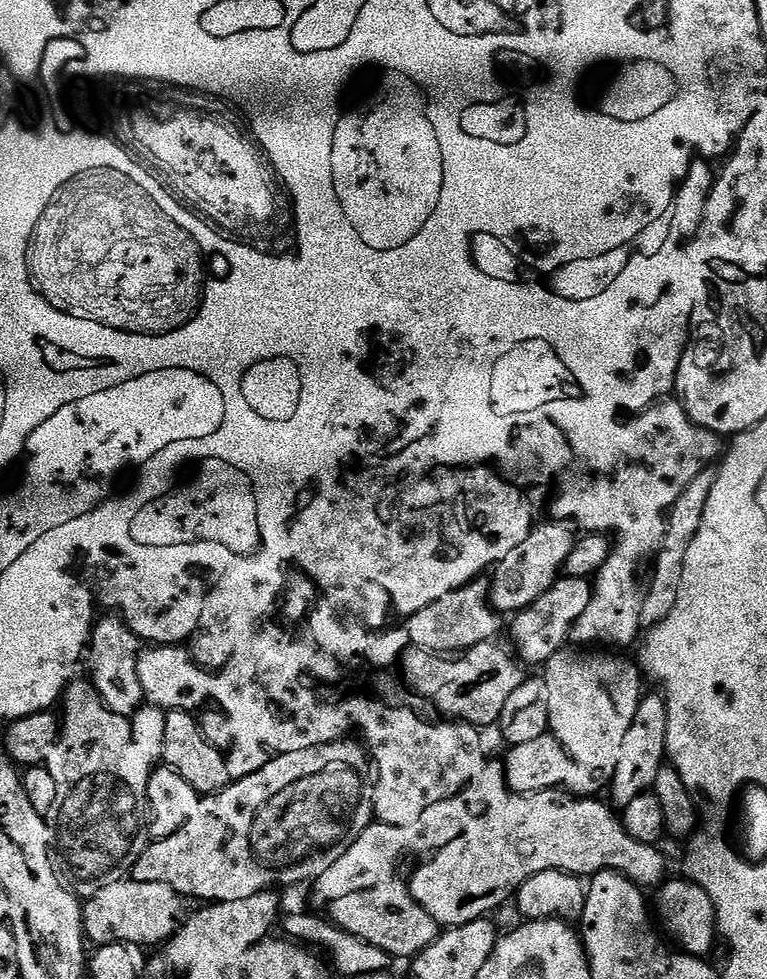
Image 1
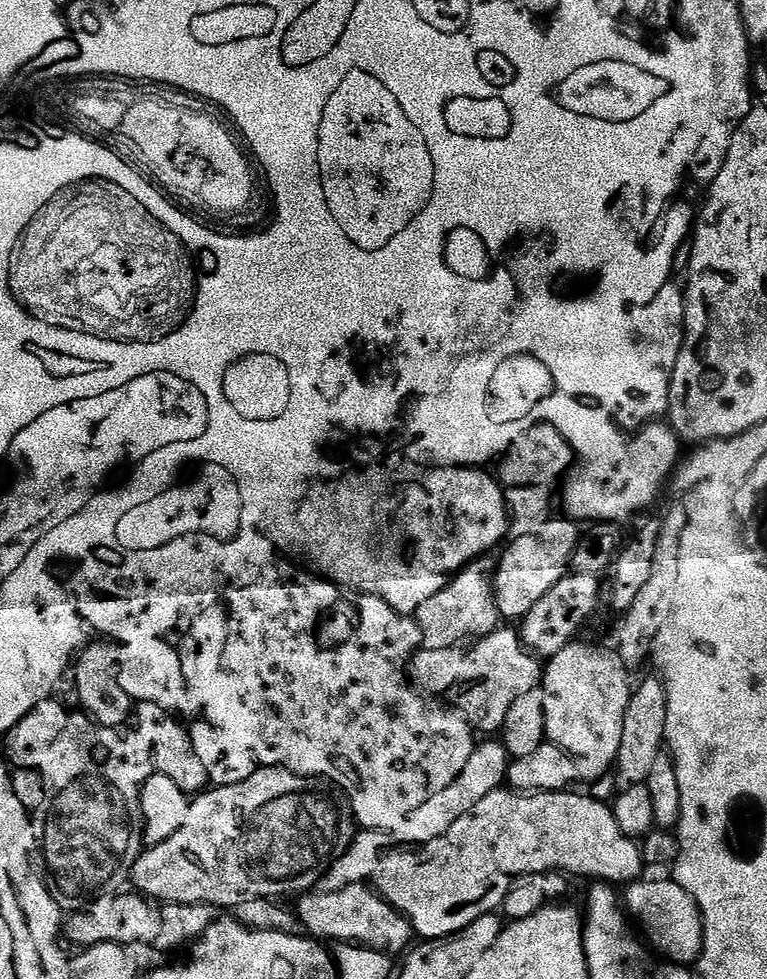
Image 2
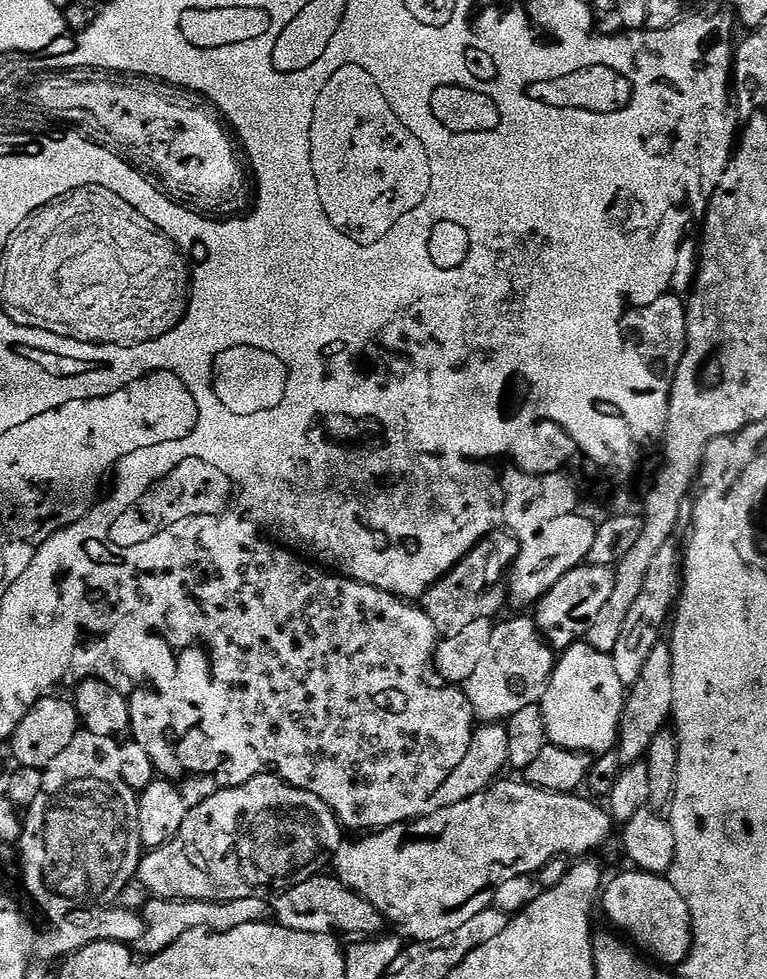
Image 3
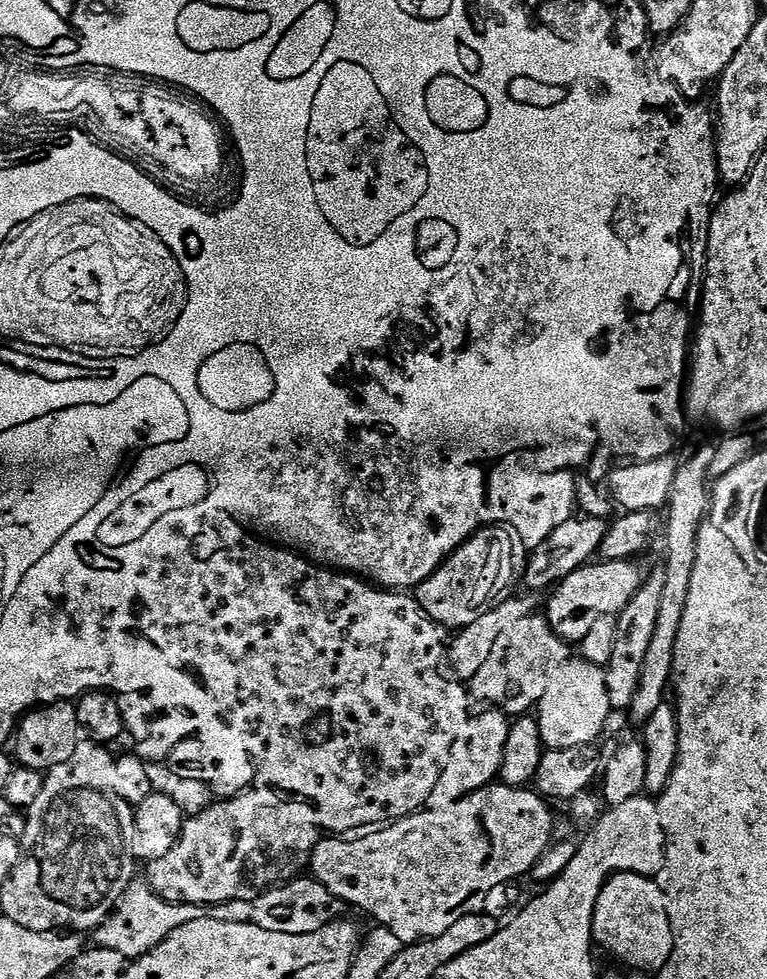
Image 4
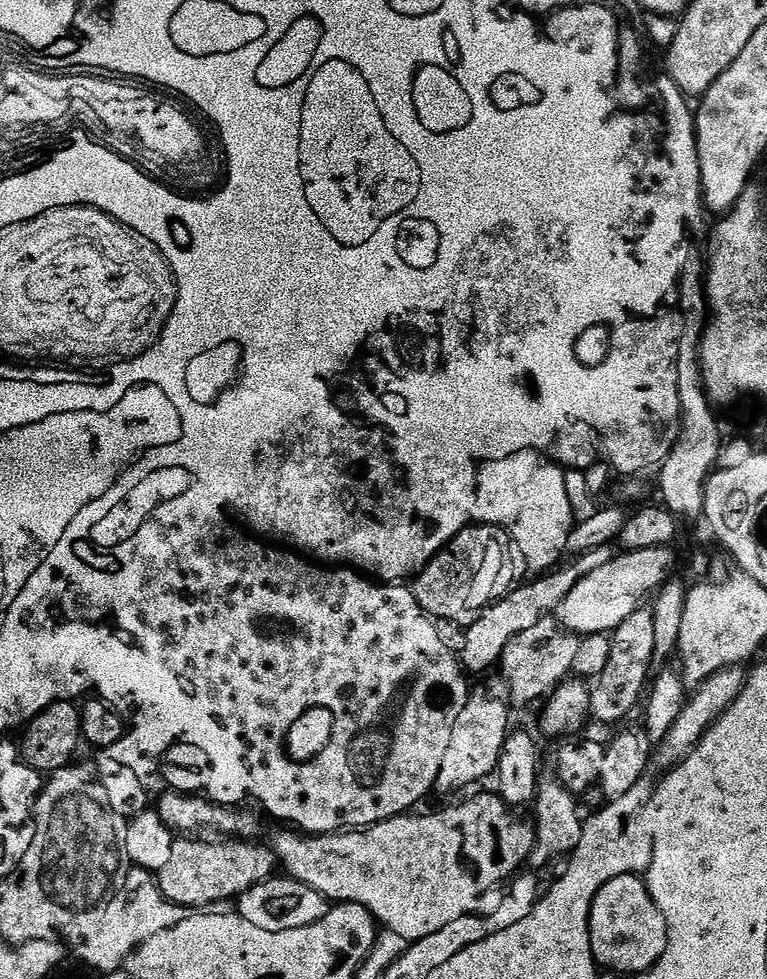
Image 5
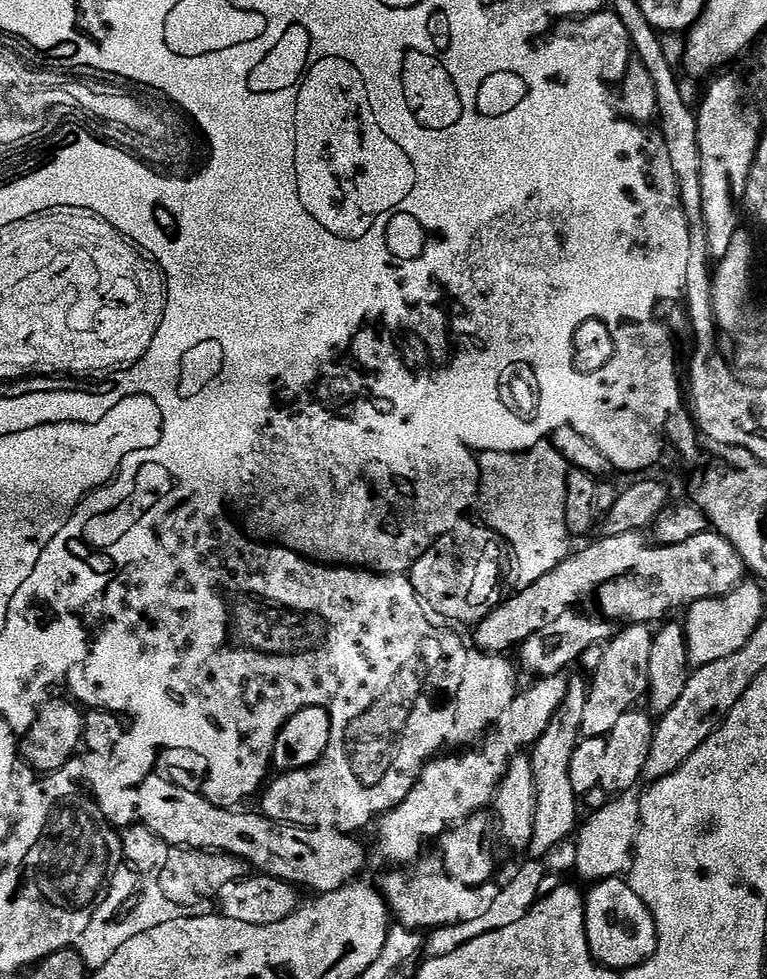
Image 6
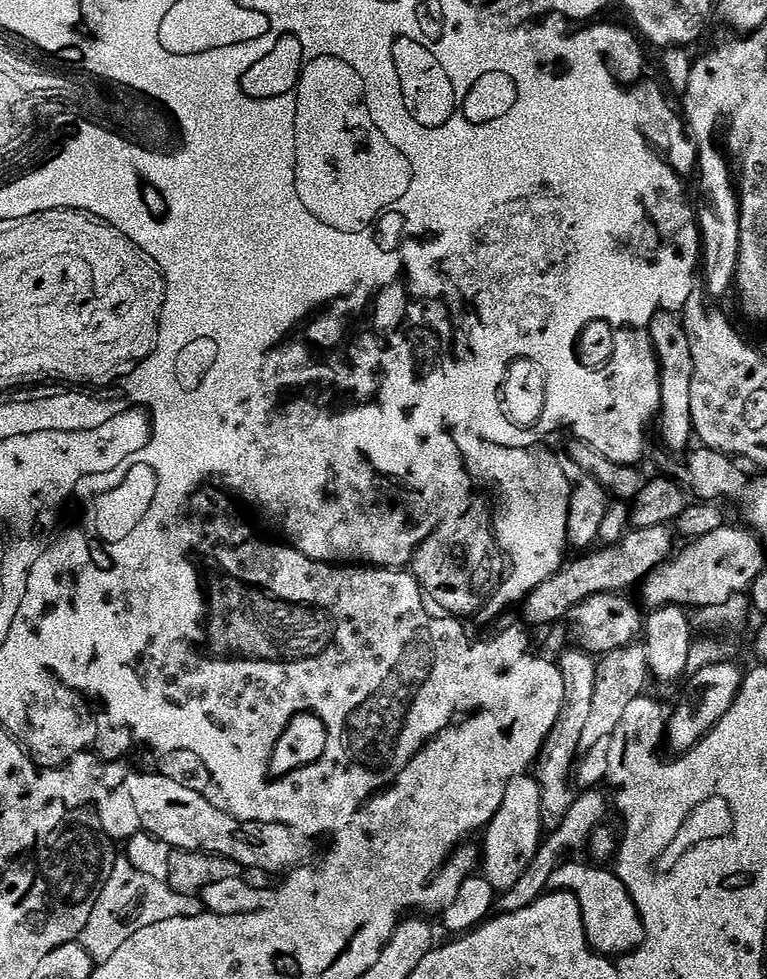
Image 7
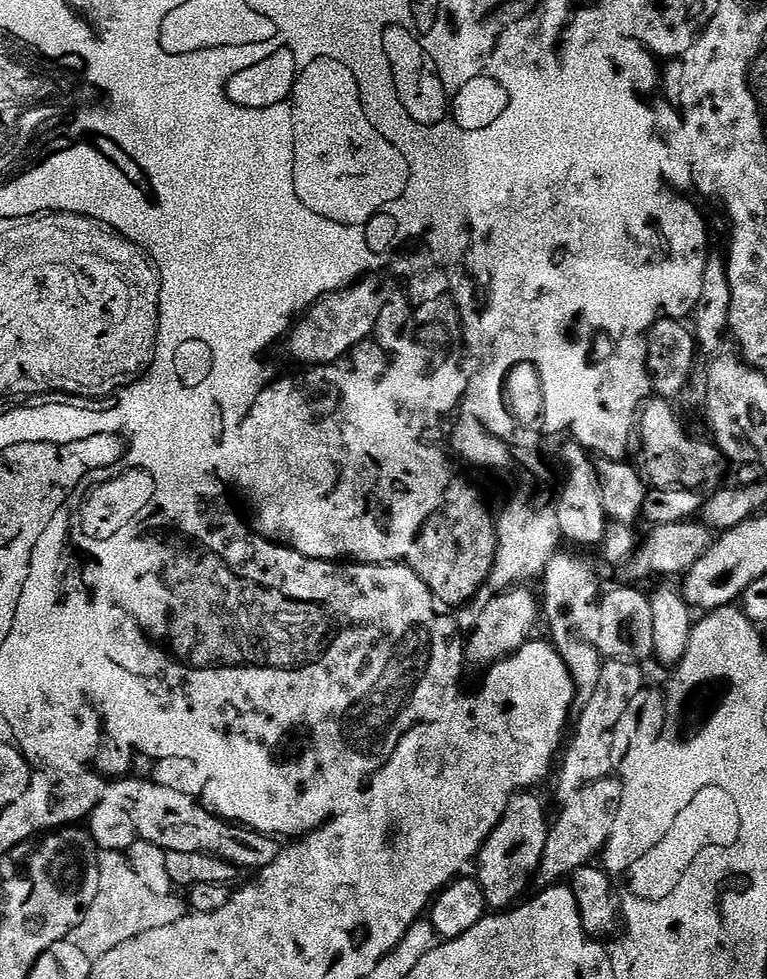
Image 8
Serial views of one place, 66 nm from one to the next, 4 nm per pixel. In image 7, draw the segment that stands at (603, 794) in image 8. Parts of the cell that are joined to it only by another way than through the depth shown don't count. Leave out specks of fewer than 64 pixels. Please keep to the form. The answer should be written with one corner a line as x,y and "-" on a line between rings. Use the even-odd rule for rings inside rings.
584,790
575,797
570,810
566,813
566,818
561,826
551,831
547,838
541,843
536,860
526,870
526,874
522,874
522,878
518,878
518,882
509,892
503,893
498,900
498,908
501,913
517,912
526,906
530,906
534,901
539,900
541,896
548,892
547,882
550,874
567,861
579,848
587,849
592,839
593,831
605,823
604,820
608,816
608,804
610,808
610,800
600,793
600,790

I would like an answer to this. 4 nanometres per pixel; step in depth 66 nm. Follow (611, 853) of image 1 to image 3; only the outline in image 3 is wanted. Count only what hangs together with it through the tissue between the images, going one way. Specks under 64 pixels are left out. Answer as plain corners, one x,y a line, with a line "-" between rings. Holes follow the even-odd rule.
497,779
483,792
469,797
449,809
446,816
452,819
452,828
435,828
431,821
425,820
421,829
416,828
416,832
411,831
410,834
404,834
400,828
393,832
387,832
384,836
379,836
373,831
371,834
365,835
368,837
365,840
358,841
357,844
353,844
353,842
345,843
342,846
342,850
337,852
334,857
334,865
336,864
337,872
335,872
335,875
350,891
357,892
366,902
370,902
371,906
376,907
389,925
397,924
401,928
399,931
405,937
407,937
406,935
409,936
407,938
409,941
430,942
434,938
442,938
445,934
450,934
450,930
460,929
466,922
470,922
470,918
474,918
474,914
482,914
482,910
486,910
490,906
490,894
495,892
496,888
502,886
504,882
519,876
531,877
533,874
539,873
540,869
546,867
552,860
571,858
570,856
576,856
572,858
591,857
596,854
592,852
598,851
611,838
614,821
611,815
603,807
600,809
594,801
583,800
580,794
548,792
545,788
535,788
533,784
527,782
519,784
516,780
504,779

